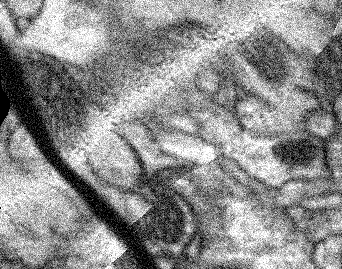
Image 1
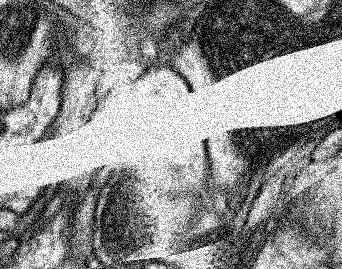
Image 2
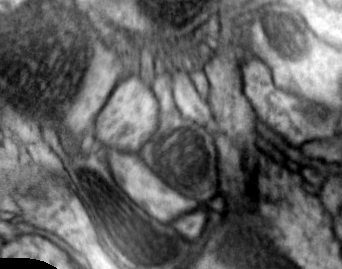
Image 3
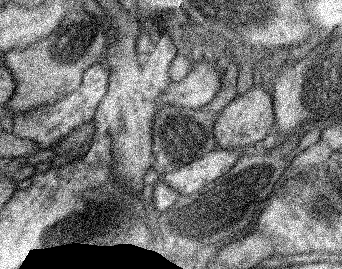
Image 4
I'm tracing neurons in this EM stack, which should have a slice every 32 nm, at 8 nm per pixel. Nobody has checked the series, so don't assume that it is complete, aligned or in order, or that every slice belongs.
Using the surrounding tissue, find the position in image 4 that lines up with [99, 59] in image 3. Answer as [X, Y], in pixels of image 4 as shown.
[293, 74]

